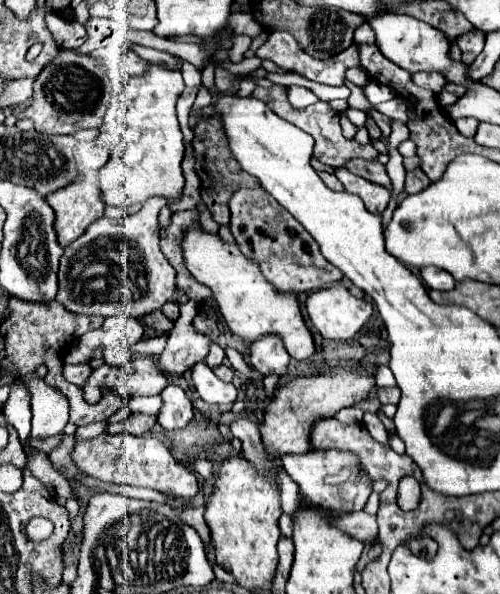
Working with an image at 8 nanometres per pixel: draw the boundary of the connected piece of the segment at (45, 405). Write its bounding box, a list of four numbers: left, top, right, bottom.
[24,374,68,440]

